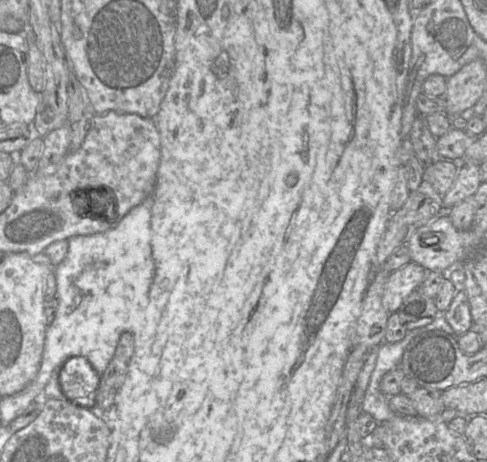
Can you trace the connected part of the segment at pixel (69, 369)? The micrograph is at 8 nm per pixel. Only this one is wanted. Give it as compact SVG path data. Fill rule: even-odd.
M71 357L62 365L59 384L69 402L84 408L93 405L92 395L97 388L98 377L85 357Z

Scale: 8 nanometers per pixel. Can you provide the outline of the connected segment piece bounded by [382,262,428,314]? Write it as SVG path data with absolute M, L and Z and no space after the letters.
M410 262L392 272L384 285L382 303L389 314L399 310L404 299L417 290L428 271L415 262Z

